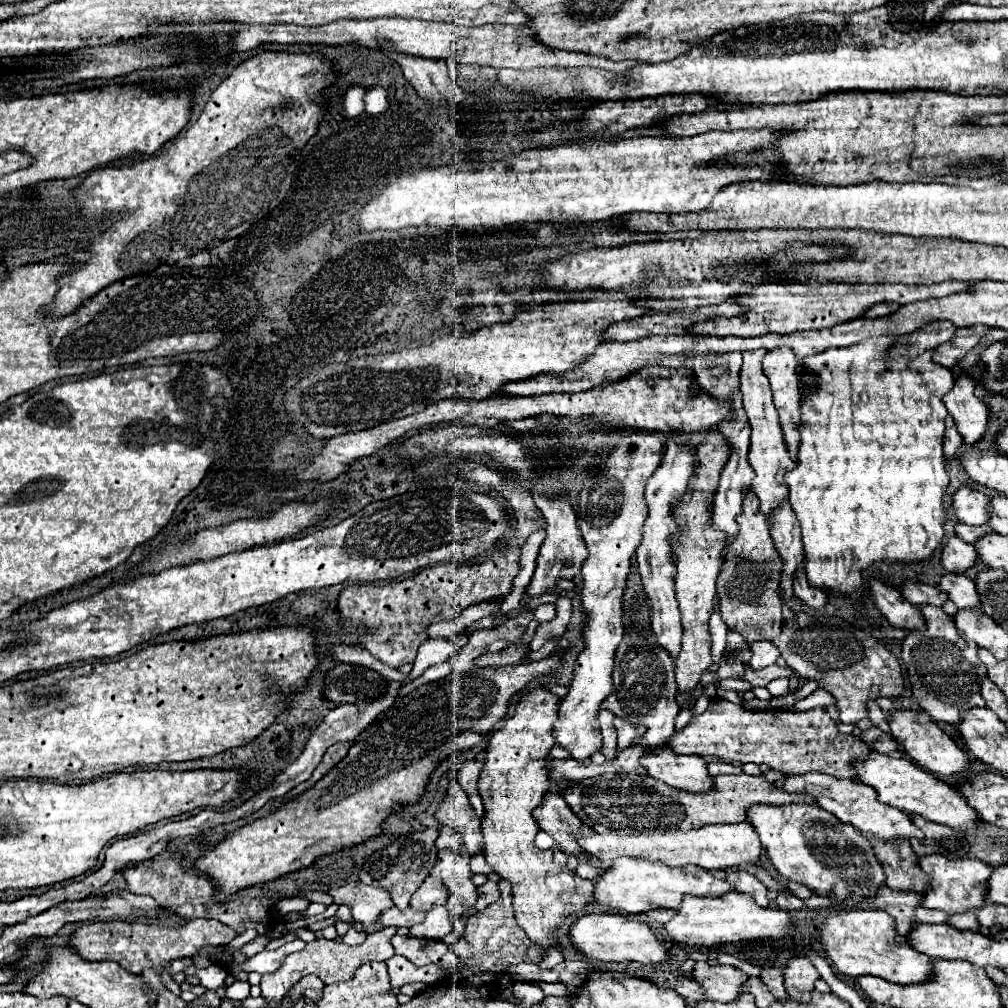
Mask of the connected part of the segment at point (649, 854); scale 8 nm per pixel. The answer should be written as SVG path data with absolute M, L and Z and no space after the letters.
M748 822L740 824L708 824L694 830L666 830L654 834L640 834L640 836L620 836L620 834L588 834L578 836L576 842L582 850L596 856L600 862L610 864L618 856L640 858L648 862L662 862L668 866L684 866L694 864L704 870L726 870L738 864L758 864L762 858L762 846L758 834L754 834Z

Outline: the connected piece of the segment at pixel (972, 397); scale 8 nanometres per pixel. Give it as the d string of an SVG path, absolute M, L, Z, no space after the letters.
M962 370L950 392L944 394L944 404L954 418L958 432L966 444L974 444L984 436L988 424L988 408L976 394L976 382L970 372Z

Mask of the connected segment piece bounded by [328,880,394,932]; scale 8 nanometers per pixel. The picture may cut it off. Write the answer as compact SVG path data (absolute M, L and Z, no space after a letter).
M358 880L336 890L328 890L328 894L334 898L336 904L346 904L352 910L354 922L362 922L366 926L366 932L378 930L376 926L378 914L394 906L388 892L378 892L376 888L366 886Z

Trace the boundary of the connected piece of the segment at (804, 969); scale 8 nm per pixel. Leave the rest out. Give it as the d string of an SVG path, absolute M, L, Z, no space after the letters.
M794 956L788 960L784 968L784 986L792 998L800 998L802 1002L808 1002L810 992L814 990L814 982L820 978L816 968L804 958Z

